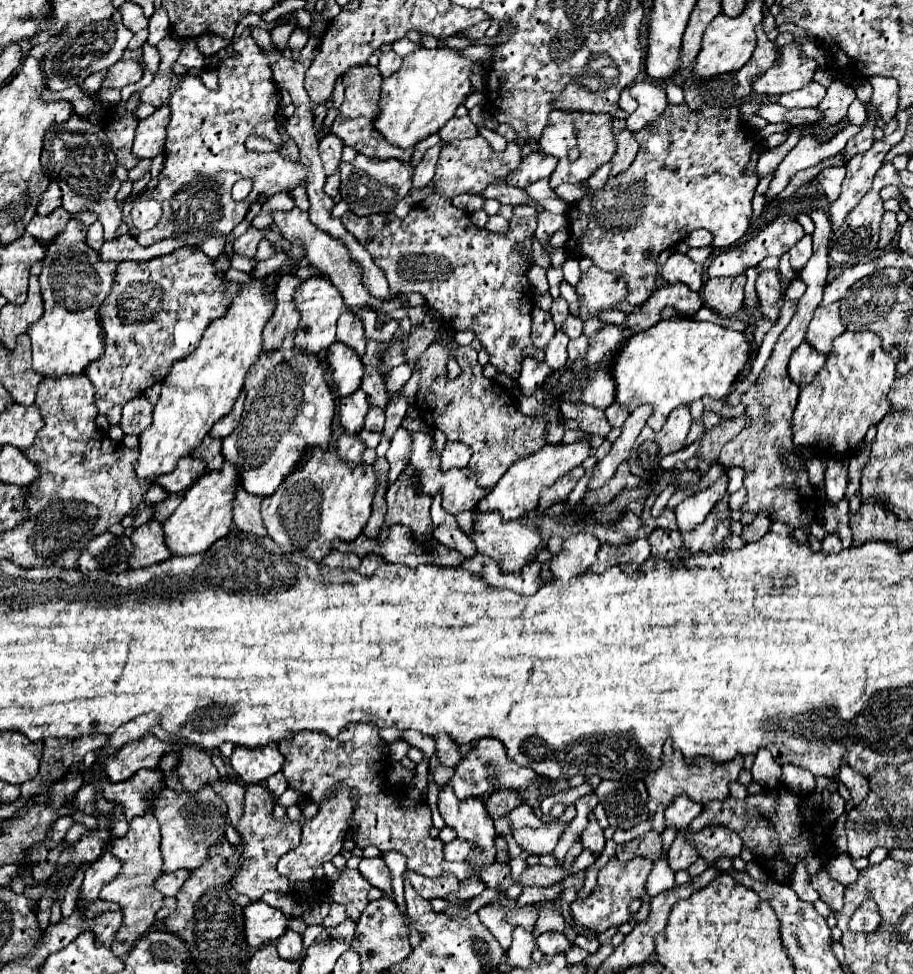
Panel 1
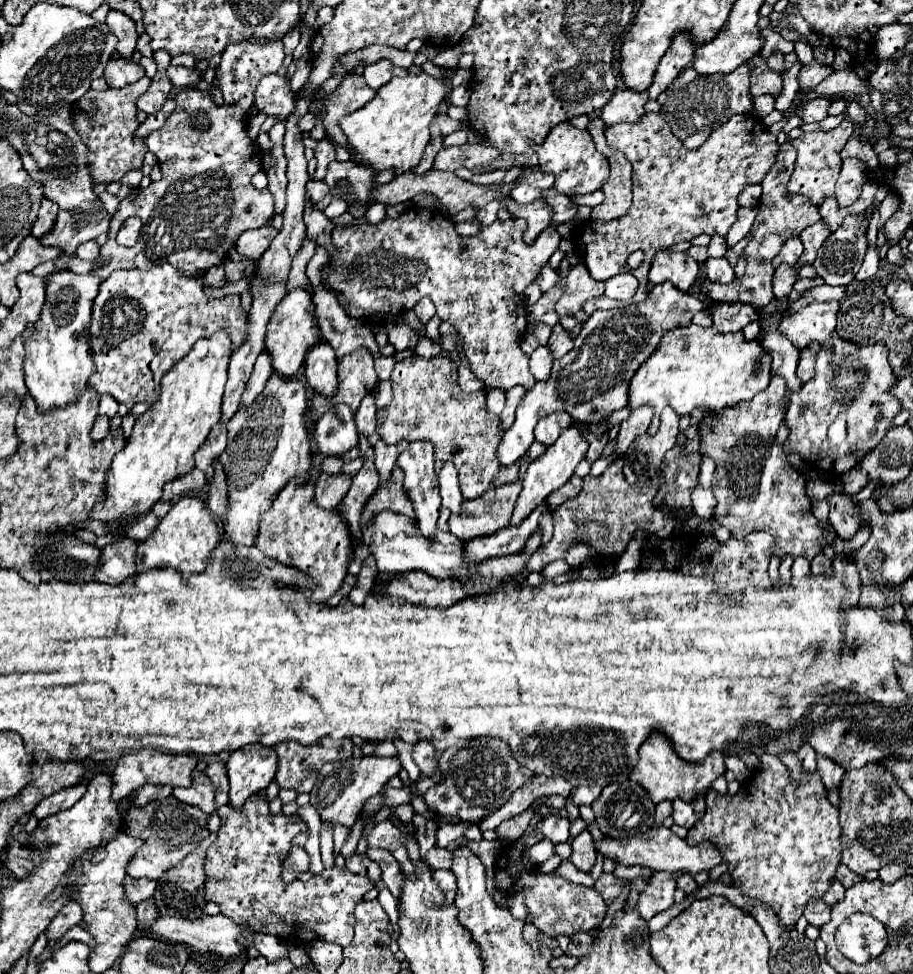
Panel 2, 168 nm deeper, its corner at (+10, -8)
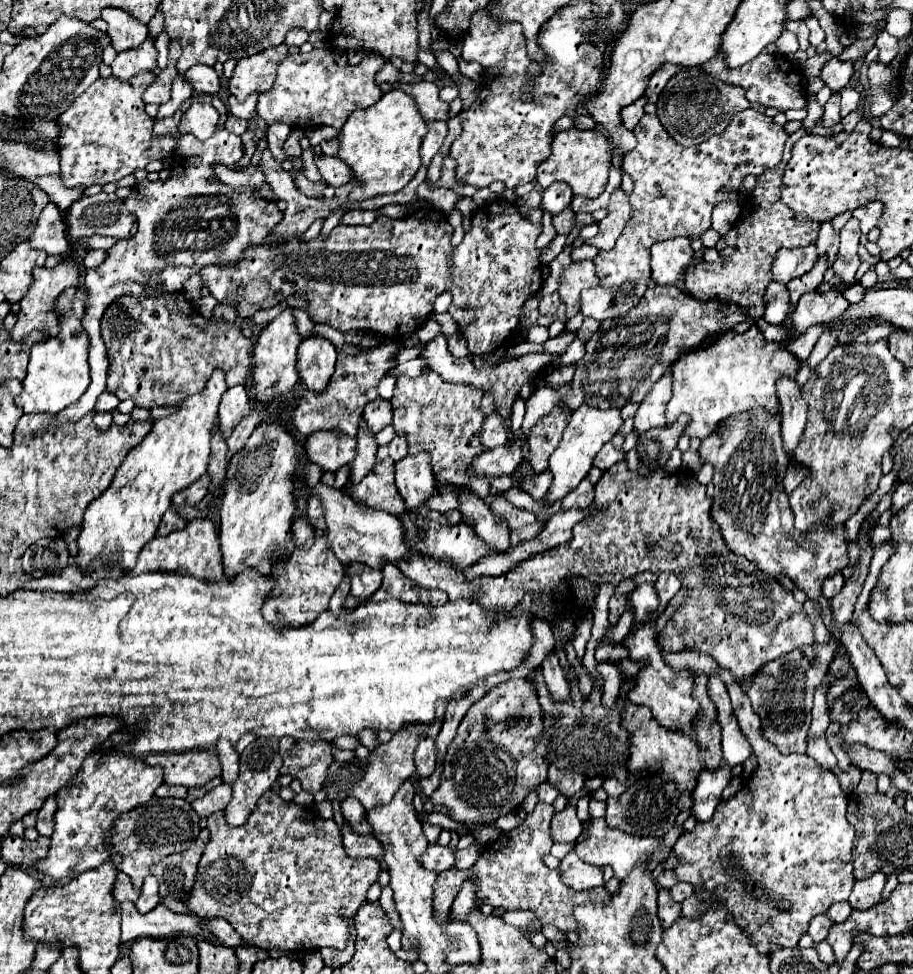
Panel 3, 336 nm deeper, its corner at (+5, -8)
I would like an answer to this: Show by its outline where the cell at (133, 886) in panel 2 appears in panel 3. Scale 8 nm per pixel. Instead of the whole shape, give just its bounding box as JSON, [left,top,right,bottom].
[113,873,139,901]

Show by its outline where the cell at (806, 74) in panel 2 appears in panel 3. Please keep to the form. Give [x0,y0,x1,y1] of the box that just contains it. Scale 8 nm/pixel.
[821,59,855,91]

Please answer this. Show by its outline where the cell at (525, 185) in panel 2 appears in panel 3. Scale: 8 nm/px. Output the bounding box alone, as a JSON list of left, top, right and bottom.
[541,183,573,215]

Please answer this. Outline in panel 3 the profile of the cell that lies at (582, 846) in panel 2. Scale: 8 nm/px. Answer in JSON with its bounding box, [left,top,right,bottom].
[559,849,605,891]

